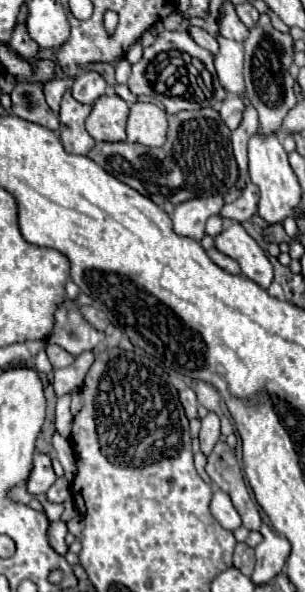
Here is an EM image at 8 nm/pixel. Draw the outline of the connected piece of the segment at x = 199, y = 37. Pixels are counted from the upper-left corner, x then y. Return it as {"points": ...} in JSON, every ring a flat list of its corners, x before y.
{"points":[[189,25,189,27,187,27,187,35,189,35,197,45,205,47,207,51,211,51,211,53,217,53,217,51,219,51,219,45,217,45,215,37,211,37,205,29,201,29,201,27,197,27,197,25]]}

